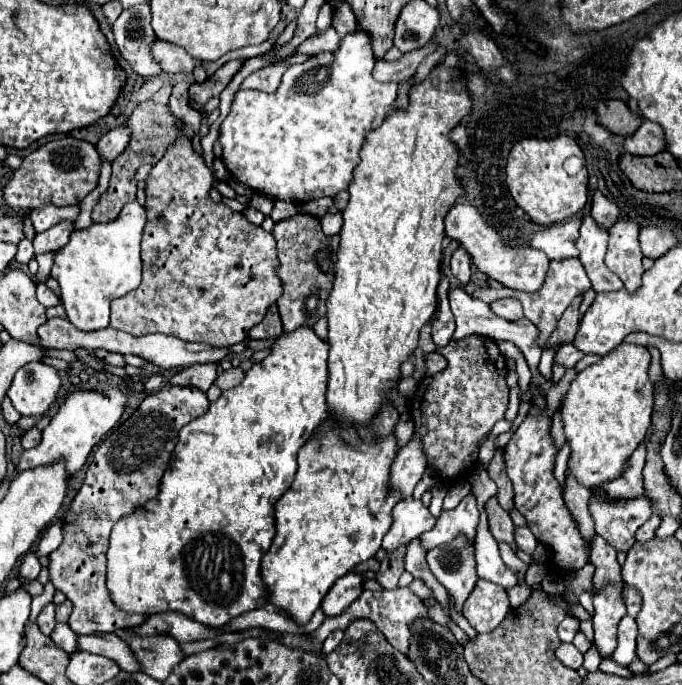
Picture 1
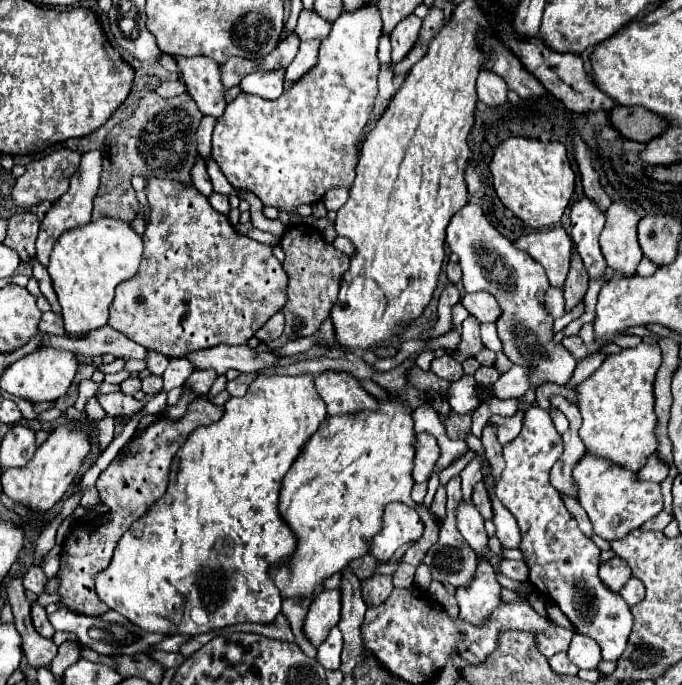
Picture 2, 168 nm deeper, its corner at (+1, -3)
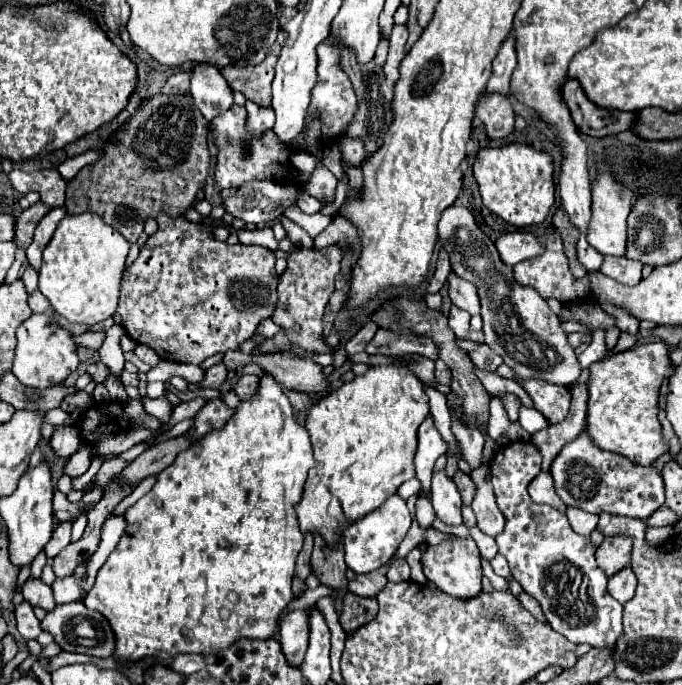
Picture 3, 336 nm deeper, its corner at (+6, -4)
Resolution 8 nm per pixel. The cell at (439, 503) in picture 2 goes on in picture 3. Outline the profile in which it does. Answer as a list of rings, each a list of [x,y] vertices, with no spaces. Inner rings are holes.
[[[420,494],[416,500],[416,518],[418,518],[422,528],[430,528],[432,520],[436,518],[436,514],[432,510],[432,502],[424,494]]]

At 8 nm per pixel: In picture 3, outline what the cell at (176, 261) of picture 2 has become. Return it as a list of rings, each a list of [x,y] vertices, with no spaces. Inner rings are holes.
[[[160,214],[158,216],[158,232],[154,236],[148,238],[148,242],[142,246],[140,250],[140,256],[134,260],[134,264],[124,272],[122,276],[122,288],[120,288],[120,302],[118,302],[118,310],[116,314],[122,318],[122,326],[126,330],[126,334],[130,338],[134,338],[138,344],[144,344],[144,346],[150,346],[162,360],[172,360],[172,362],[188,362],[188,364],[202,364],[208,356],[216,354],[216,352],[228,352],[228,350],[234,350],[238,348],[244,340],[252,338],[258,324],[264,320],[264,318],[270,318],[274,308],[276,308],[276,284],[278,284],[278,274],[274,270],[274,262],[276,262],[276,256],[272,250],[264,248],[264,246],[228,246],[226,242],[218,242],[214,240],[212,232],[204,230],[200,224],[194,224],[194,222],[188,222],[184,220],[184,216],[180,218],[172,218],[168,214]]]

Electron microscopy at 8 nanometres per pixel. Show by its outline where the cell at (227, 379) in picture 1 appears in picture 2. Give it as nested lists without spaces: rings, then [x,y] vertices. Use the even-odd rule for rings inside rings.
[[[241,373],[237,379],[233,379],[233,381],[227,381],[227,393],[231,395],[231,397],[243,397],[245,395],[245,391],[247,391],[247,387],[249,387],[249,383],[255,379],[255,373],[251,375],[251,373]]]

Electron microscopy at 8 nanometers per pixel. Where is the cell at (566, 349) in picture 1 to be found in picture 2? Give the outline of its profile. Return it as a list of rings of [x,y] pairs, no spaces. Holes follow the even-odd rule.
[[[573,335],[573,337],[563,337],[563,347],[573,355],[573,357],[577,357],[577,361],[583,361],[585,357],[587,357],[587,347],[585,347],[585,343],[581,341],[581,337],[579,335]]]

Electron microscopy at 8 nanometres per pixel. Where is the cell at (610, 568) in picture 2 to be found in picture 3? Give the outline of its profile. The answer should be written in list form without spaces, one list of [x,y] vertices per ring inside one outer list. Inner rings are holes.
[[[618,534],[614,538],[602,540],[602,544],[596,548],[596,560],[598,560],[598,566],[608,576],[612,576],[630,564],[630,552],[632,552],[630,538]]]

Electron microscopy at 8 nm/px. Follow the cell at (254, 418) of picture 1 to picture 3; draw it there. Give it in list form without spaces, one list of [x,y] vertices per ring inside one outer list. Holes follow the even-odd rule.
[[[264,374],[260,382],[260,394],[254,396],[252,400],[242,402],[236,408],[236,414],[226,424],[226,428],[206,434],[192,448],[180,452],[176,460],[158,474],[158,482],[154,484],[154,488],[144,498],[140,498],[132,508],[126,510],[126,522],[128,522],[126,532],[120,538],[114,552],[108,556],[108,562],[98,570],[96,584],[84,598],[84,604],[90,610],[98,610],[114,630],[116,648],[112,656],[122,664],[134,664],[144,658],[154,658],[162,662],[162,666],[170,666],[176,654],[190,654],[190,652],[210,654],[210,650],[224,650],[226,646],[232,646],[234,642],[238,642],[238,638],[276,638],[278,618],[282,610],[288,606],[288,602],[292,600],[290,586],[294,576],[294,564],[298,552],[302,550],[302,540],[304,540],[298,528],[294,506],[302,500],[302,486],[304,486],[308,466],[310,468],[314,466],[308,432],[304,426],[300,426],[294,420],[292,406],[286,394],[282,392],[282,388],[274,382],[270,374]]]

